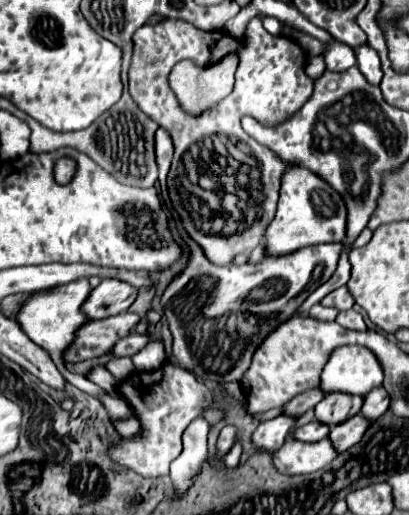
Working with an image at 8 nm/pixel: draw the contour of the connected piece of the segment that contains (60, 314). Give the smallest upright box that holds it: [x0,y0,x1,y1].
[16,280,122,400]

